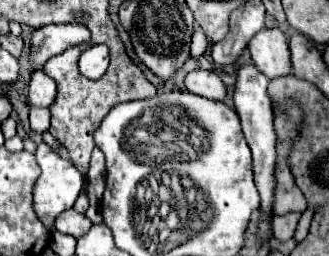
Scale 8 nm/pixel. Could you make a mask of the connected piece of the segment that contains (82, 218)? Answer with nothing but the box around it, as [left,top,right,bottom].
[55,208,91,238]

